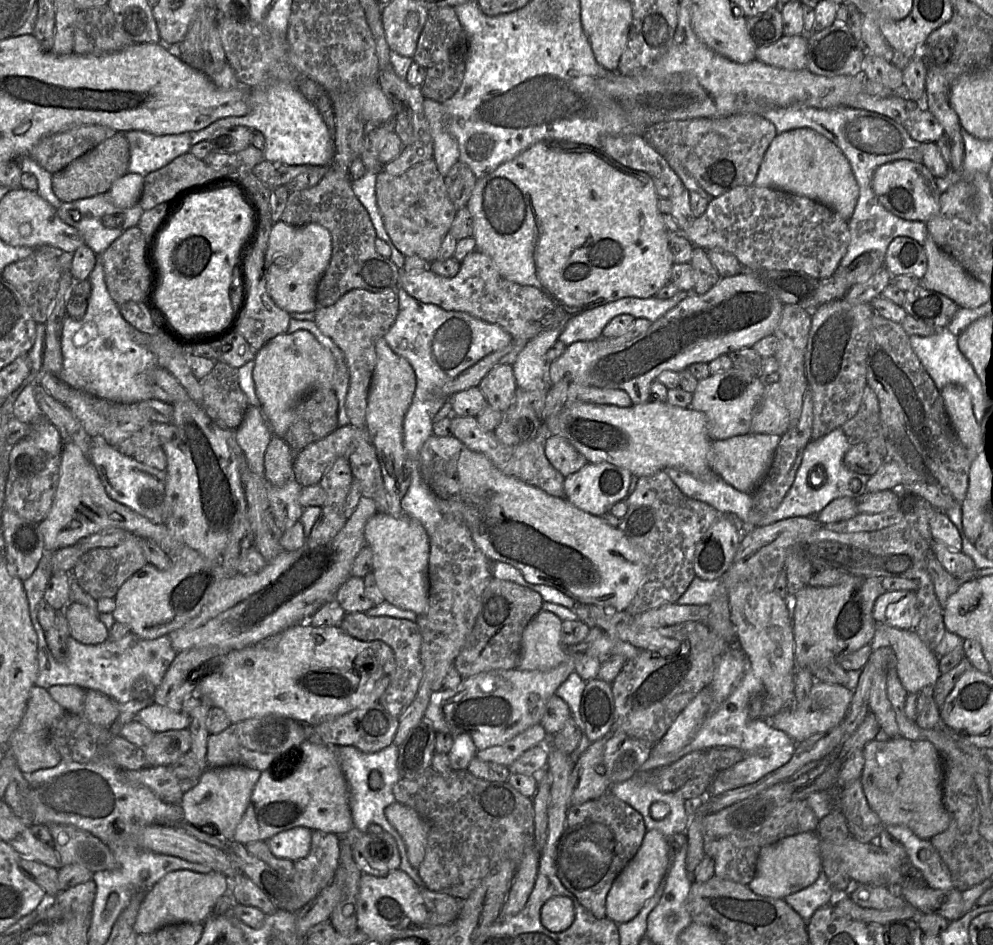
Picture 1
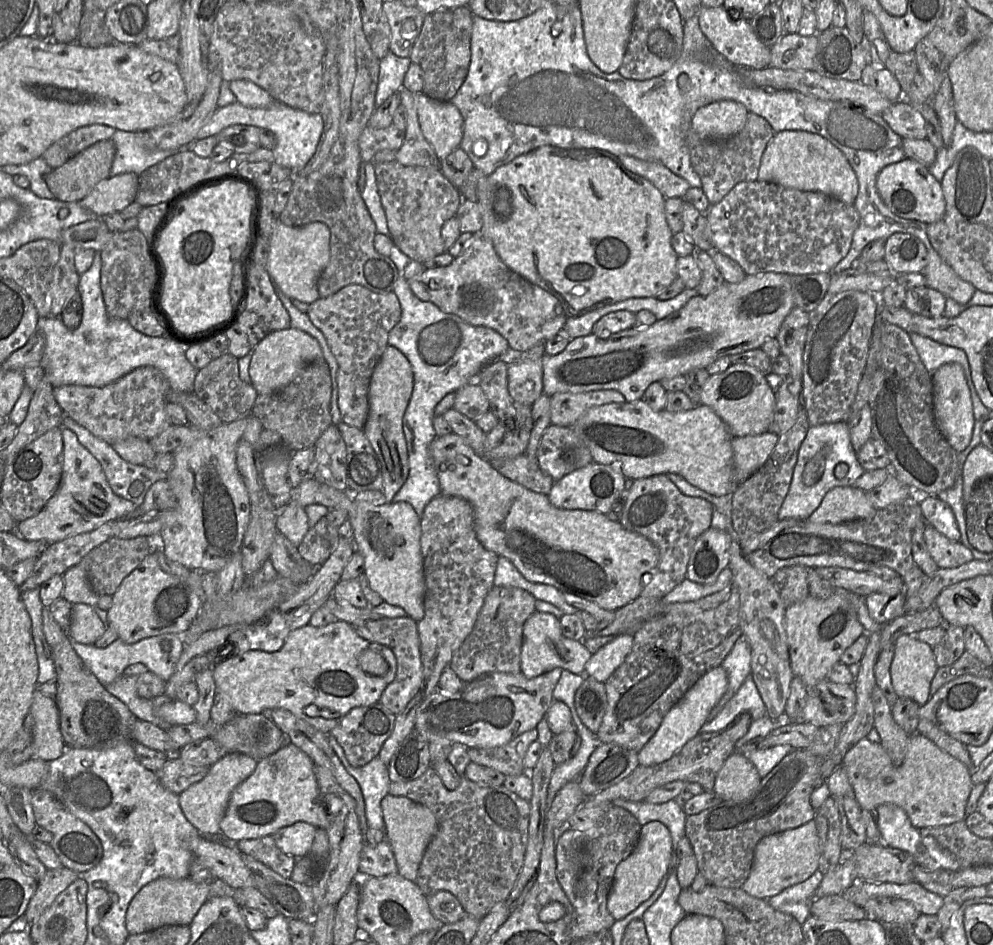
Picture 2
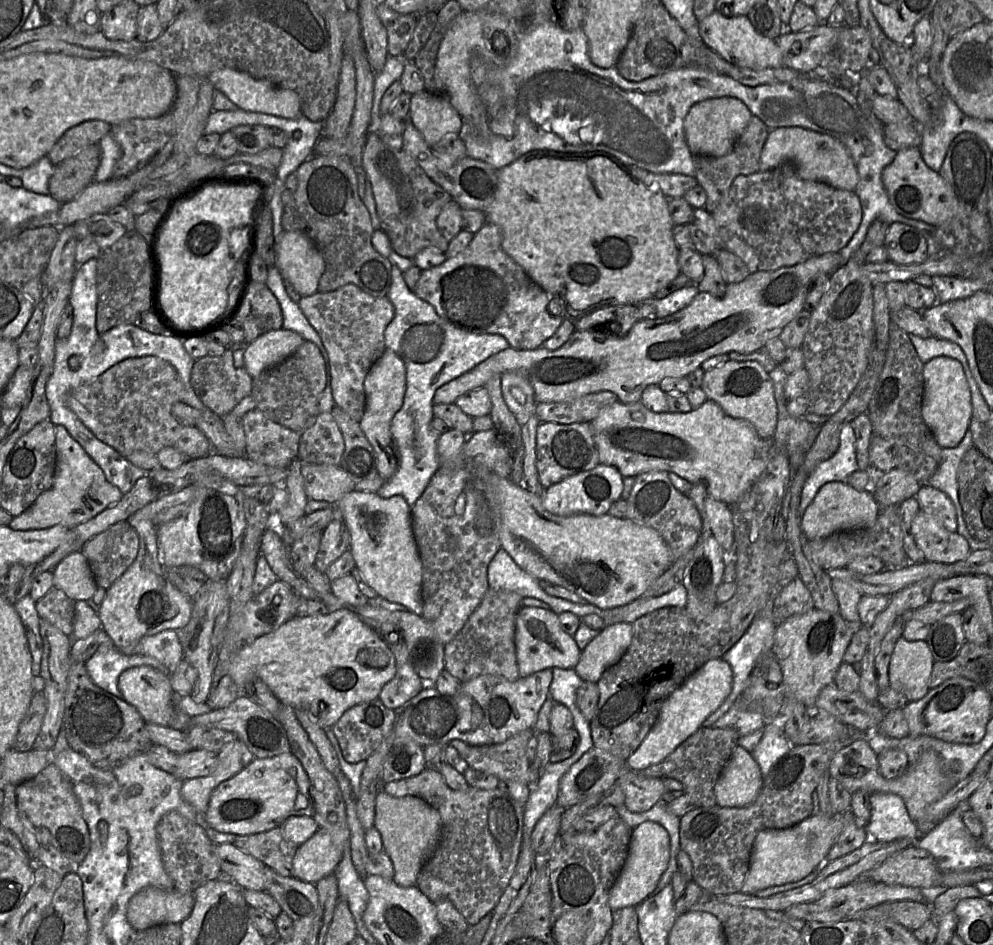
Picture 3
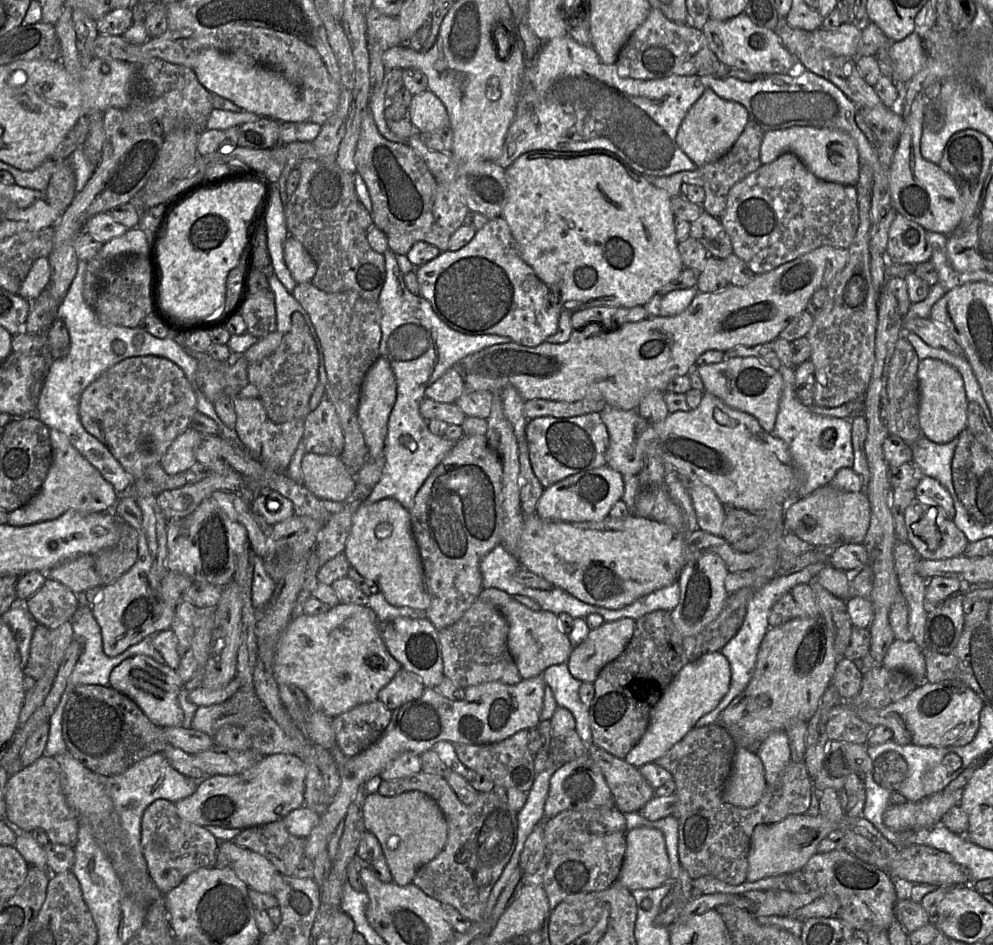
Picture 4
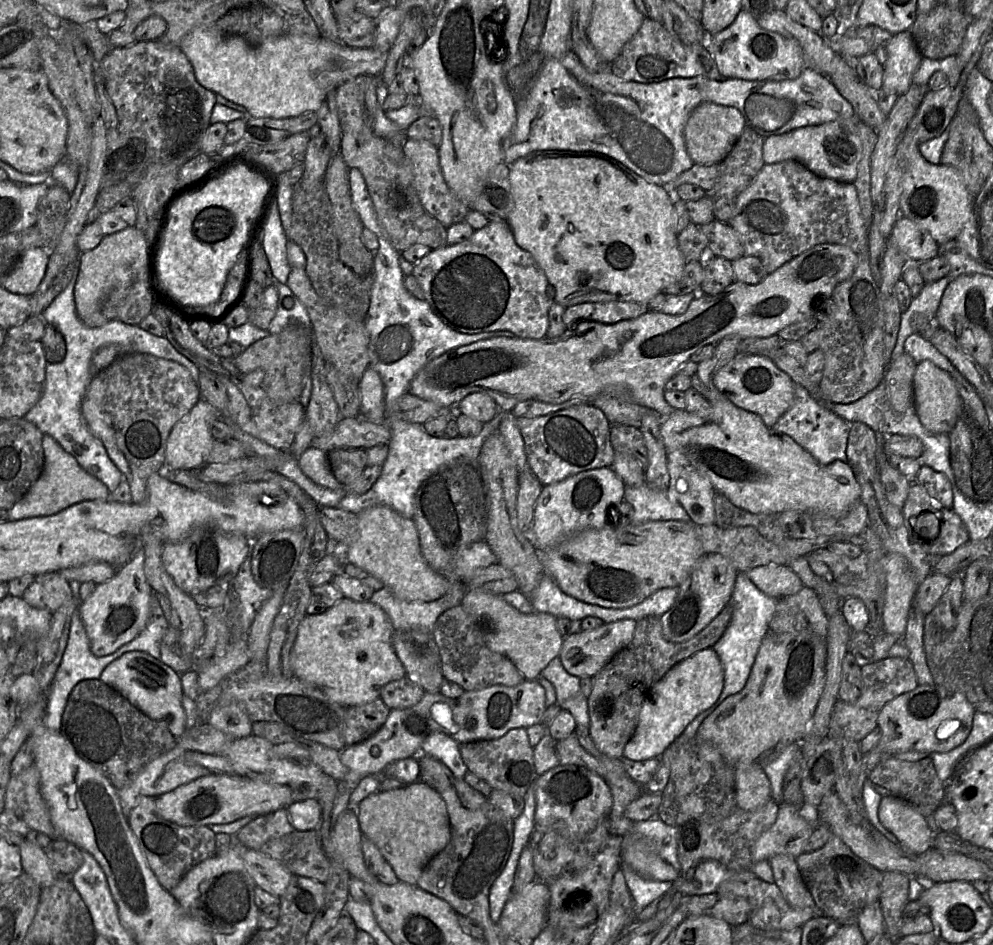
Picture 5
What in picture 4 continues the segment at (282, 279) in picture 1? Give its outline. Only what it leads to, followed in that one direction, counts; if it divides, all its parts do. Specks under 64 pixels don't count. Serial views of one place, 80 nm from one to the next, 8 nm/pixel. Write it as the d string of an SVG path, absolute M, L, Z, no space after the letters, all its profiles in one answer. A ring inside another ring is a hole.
M289 235L283 250L286 266L295 282L297 284L311 282L317 271L317 264L303 244Z

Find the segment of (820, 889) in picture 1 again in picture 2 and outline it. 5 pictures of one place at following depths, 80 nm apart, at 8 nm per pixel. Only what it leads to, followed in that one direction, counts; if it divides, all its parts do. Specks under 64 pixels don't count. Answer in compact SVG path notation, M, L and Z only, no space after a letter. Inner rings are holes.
M816 871L804 882L786 888L770 899L773 908L792 915L801 925L811 916L810 907L820 886L824 873Z

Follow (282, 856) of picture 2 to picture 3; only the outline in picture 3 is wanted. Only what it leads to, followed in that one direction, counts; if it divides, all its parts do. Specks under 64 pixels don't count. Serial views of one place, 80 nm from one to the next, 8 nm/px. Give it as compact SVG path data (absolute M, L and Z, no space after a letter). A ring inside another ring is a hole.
M280 826L265 832L237 836L233 844L278 874L293 877L293 859L299 846L283 837Z

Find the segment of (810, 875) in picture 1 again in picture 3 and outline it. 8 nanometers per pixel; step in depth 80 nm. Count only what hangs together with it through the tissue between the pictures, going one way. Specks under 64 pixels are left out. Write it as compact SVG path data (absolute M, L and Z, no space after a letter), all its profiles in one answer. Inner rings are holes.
M848 809L833 815L812 815L785 829L760 831L754 840L749 873L740 892L755 895L758 891L772 886L799 881L820 869L842 830L854 819L857 820L851 809Z

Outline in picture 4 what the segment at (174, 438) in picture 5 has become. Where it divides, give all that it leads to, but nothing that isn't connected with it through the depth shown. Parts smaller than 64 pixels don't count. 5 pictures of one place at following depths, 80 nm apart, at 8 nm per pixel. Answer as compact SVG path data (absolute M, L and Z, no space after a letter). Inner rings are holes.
M189 426L167 448L160 464L166 474L176 475L188 470L195 462L195 451L200 445L203 435Z

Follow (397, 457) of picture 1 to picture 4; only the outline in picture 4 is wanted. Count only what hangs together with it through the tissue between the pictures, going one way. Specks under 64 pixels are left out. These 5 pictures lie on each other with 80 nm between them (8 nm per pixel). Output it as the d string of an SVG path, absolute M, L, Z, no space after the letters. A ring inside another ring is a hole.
M379 357L364 376L357 409L358 420L370 458L384 459L389 415L395 405L397 384L390 362Z

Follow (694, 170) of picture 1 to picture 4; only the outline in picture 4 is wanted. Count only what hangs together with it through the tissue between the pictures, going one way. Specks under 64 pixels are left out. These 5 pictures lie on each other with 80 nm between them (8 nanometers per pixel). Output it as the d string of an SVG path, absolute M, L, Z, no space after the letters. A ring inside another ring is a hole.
M748 121L739 138L724 156L698 167L704 178L705 200L702 207L707 213L719 218L726 208L730 189L762 165L760 148L763 137L764 132L761 128L755 122Z

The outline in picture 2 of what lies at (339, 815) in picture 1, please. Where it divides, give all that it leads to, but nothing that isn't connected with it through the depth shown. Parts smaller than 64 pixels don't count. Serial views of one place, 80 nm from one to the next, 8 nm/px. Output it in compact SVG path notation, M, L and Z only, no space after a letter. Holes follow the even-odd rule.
M286 743L276 753L258 760L254 772L234 789L220 821L220 829L223 836L238 842L273 835L280 828L298 821L326 829L329 826L329 815L320 798L313 760L293 743Z

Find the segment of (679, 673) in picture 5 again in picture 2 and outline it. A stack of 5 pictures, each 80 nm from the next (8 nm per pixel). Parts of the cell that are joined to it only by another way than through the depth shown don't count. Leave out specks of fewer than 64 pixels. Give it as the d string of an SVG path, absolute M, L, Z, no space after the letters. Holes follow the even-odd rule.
M722 665L705 673L665 715L655 734L638 751L640 766L661 764L676 754L689 740L694 738L710 717L711 711L726 692L727 673Z

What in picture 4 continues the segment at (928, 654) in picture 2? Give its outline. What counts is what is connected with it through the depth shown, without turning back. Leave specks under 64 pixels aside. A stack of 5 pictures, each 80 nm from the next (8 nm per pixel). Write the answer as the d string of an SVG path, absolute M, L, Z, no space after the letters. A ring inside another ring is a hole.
M895 640L889 647L883 665L890 670L901 670L909 674L920 686L926 682L927 667L923 651L913 642Z

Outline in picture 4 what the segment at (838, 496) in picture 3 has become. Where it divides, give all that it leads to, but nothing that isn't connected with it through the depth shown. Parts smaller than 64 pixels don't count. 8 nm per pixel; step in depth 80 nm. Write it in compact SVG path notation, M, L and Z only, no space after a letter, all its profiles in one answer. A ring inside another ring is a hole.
M826 484L805 498L791 502L784 512L785 531L813 546L837 546L862 543L871 518L865 492L848 492Z

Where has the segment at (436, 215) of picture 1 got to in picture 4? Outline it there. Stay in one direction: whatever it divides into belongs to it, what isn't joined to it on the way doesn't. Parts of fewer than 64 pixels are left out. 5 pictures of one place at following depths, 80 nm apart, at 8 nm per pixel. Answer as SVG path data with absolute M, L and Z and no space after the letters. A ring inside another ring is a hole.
M370 104L369 113L365 115L362 121L354 161L356 171L366 183L371 197L373 224L385 233L391 251L406 256L417 242L432 244L441 252L449 250L451 235L436 222L433 215L433 205L438 186L436 179L424 161L406 142L392 142L380 134L372 118Z

